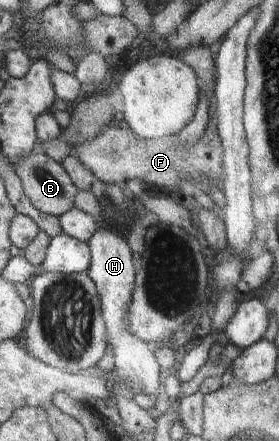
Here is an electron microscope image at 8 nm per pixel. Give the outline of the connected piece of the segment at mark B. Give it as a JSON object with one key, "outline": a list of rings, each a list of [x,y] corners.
{"outline":[[[33,154],[25,156],[16,172],[22,179],[25,193],[43,213],[63,217],[72,209],[76,208],[76,197],[79,195],[80,189],[74,184],[70,173],[64,168],[64,165],[53,157],[45,154]]]}

